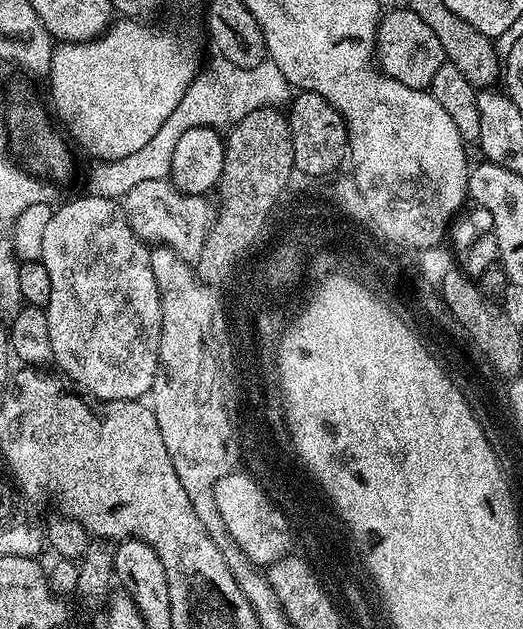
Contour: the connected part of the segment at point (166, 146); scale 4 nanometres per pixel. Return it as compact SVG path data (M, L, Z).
M223 58L216 61L208 69L201 71L192 80L191 86L182 94L182 100L178 106L174 106L174 114L162 122L162 126L142 146L142 150L135 154L126 154L126 158L109 160L107 162L93 163L93 168L88 172L87 191L93 196L110 196L122 198L134 186L141 182L151 180L168 180L171 172L171 155L174 154L174 142L186 134L194 126L206 126L217 130L227 129L236 124L244 115L259 107L284 106L290 100L290 85L282 70L273 60L264 59L258 66L243 68L234 66L234 62Z

